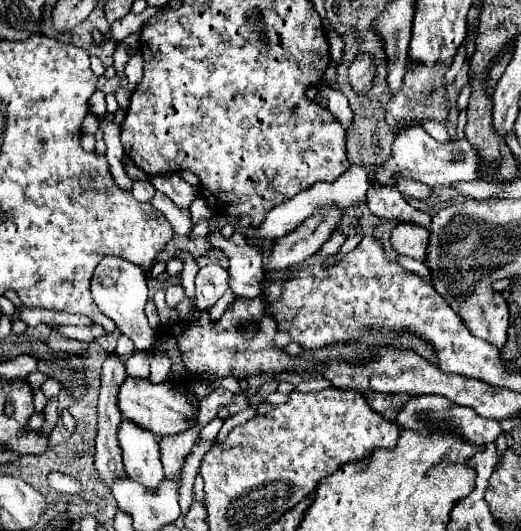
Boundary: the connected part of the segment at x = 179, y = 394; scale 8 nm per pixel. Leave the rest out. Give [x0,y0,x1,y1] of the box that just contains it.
[118,377,198,437]

